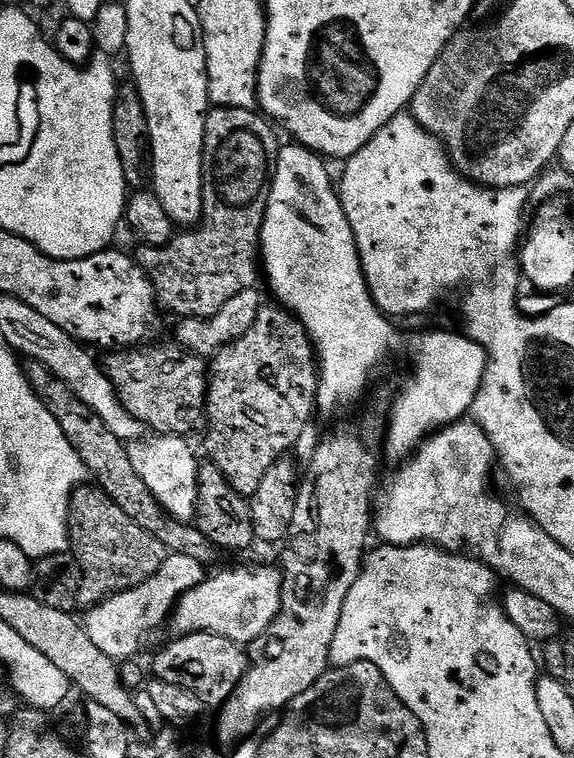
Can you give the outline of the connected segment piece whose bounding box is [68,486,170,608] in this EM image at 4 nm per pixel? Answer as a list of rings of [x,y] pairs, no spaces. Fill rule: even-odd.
[[[81,486],[72,494],[72,502],[68,505],[68,526],[70,529],[70,551],[80,564],[84,577],[78,594],[78,606],[89,608],[100,604],[106,598],[110,598],[119,592],[130,590],[146,578],[158,574],[158,566],[166,562],[169,550],[158,538],[154,538],[138,522],[130,522],[126,514],[108,497],[95,486]]]

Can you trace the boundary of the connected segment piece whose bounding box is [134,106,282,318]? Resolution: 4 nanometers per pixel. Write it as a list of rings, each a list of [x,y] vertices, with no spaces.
[[[213,107],[204,117],[204,181],[202,202],[204,212],[199,224],[189,227],[161,248],[137,247],[134,259],[148,275],[156,291],[157,305],[165,313],[173,312],[176,318],[210,318],[242,290],[257,287],[256,275],[262,272],[260,231],[268,209],[272,179],[276,173],[278,154],[282,147],[276,141],[277,129],[259,111],[250,108]]]

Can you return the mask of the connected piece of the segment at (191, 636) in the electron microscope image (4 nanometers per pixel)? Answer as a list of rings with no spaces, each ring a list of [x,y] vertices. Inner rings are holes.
[[[189,632],[175,637],[152,660],[151,675],[162,682],[182,686],[195,694],[206,706],[219,706],[232,696],[242,682],[250,663],[245,645],[209,632]]]

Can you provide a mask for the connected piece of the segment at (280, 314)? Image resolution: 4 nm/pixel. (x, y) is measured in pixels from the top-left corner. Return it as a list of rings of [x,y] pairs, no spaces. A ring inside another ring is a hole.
[[[265,303],[260,307],[254,326],[250,326],[250,330],[246,330],[246,334],[242,334],[242,338],[230,342],[221,352],[217,352],[215,356],[211,357],[208,369],[208,402],[206,405],[207,459],[211,463],[216,464],[218,470],[222,470],[222,474],[228,479],[230,486],[234,486],[234,490],[238,490],[238,494],[242,494],[246,498],[252,497],[254,490],[258,490],[258,485],[262,483],[266,470],[270,470],[270,466],[274,466],[274,462],[285,459],[293,451],[295,443],[301,437],[302,430],[313,419],[312,412],[315,413],[317,411],[316,391],[320,389],[320,373],[318,371],[316,349],[312,347],[312,340],[308,337],[308,331],[302,327],[300,321],[288,309],[281,308],[279,303],[271,303]]]

